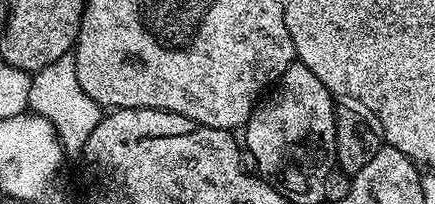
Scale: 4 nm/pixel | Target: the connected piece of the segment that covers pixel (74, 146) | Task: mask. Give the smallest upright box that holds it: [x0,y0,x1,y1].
[29,53,103,156]

